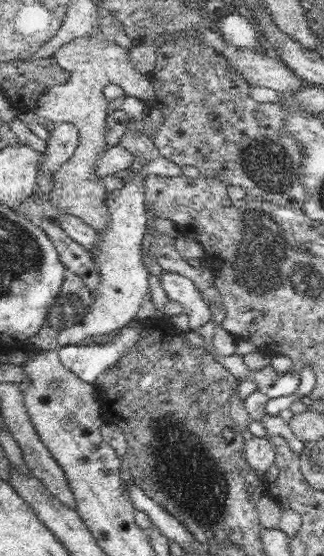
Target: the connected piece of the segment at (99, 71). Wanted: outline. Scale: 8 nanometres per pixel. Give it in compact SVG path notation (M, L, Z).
M74 38L68 44L62 45L53 57L61 68L70 72L71 78L66 84L54 85L42 93L34 111L38 118L69 122L78 127L79 144L76 152L53 174L55 185L48 196L38 198L34 193L30 198L26 198L16 211L31 218L55 218L60 213L70 213L101 233L110 220L110 213L104 202L108 192L104 182L96 175L96 162L108 143L106 109L109 101L104 97L102 90L108 84L117 84L123 88L126 96L135 96L144 102L154 99L156 89L148 75L142 75L134 68L134 64L130 62L130 50L112 44L104 38Z

